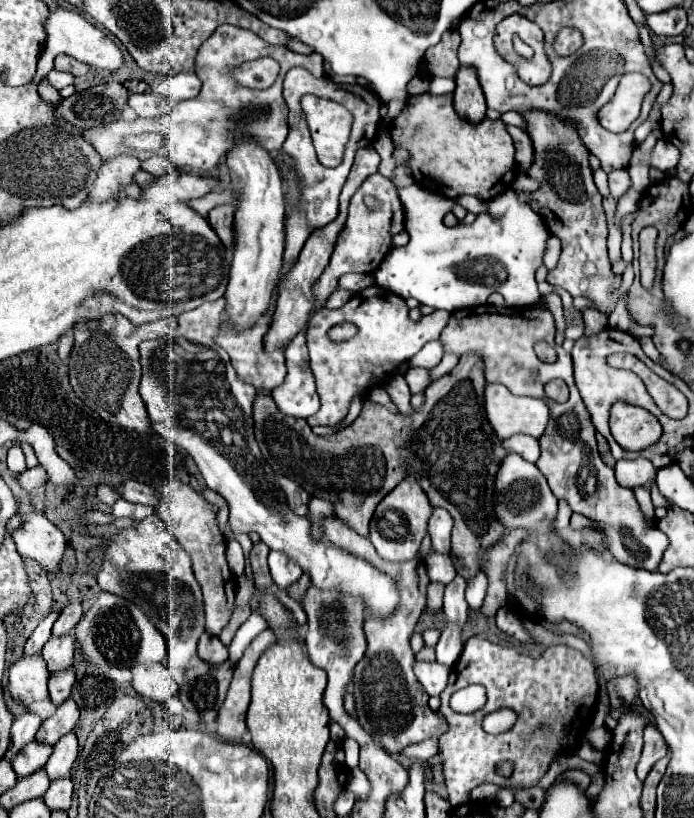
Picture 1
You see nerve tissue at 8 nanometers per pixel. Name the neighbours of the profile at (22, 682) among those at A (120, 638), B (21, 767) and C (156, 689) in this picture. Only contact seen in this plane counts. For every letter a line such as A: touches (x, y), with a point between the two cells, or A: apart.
A: apart
B: apart
C: apart

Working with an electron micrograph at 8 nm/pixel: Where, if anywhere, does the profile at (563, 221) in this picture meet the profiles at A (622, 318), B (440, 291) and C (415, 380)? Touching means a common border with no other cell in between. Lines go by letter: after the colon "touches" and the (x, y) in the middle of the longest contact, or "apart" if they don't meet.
A: touches (615, 306)
B: touches (541, 216)
C: apart

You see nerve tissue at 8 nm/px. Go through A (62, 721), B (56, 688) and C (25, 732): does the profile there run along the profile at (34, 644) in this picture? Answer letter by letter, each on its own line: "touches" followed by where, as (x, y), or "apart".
A: apart
B: apart
C: apart

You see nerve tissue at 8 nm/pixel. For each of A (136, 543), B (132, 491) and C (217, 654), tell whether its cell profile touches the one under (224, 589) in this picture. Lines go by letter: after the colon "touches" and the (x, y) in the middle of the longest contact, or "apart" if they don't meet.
A: touches (191, 565)
B: touches (160, 496)
C: touches (210, 634)

